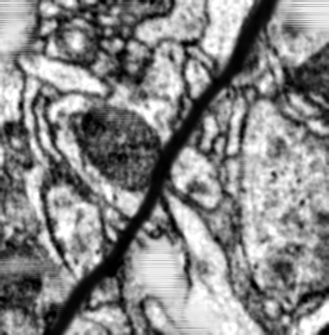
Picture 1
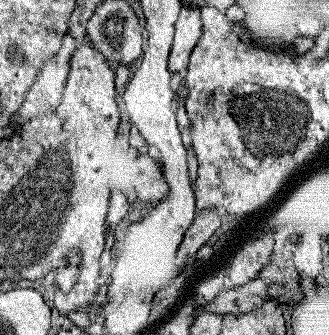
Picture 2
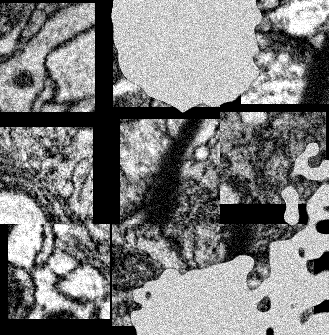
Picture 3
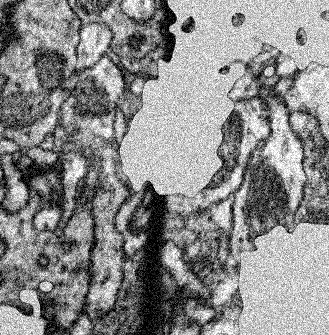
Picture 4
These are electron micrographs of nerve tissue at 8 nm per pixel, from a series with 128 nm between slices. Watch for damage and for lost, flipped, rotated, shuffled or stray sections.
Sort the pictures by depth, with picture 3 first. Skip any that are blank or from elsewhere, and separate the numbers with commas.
3, 4, 1, 2

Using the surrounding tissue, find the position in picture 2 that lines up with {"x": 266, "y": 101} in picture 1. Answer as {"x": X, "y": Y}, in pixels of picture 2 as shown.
{"x": 87, "y": 91}

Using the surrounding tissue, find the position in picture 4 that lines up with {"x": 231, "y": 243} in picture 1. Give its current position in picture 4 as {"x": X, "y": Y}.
{"x": 126, "y": 273}

